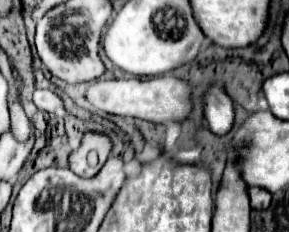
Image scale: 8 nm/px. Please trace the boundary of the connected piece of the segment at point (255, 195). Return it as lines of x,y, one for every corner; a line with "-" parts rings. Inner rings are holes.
250,188
250,202
252,202
254,210
268,208
270,200
272,200
272,194
268,190
264,190
264,188

